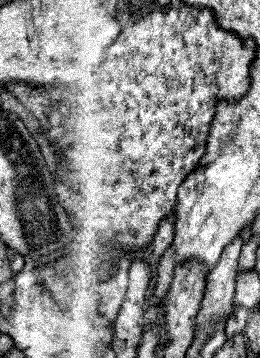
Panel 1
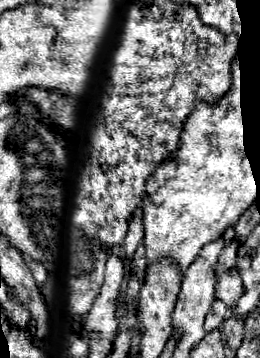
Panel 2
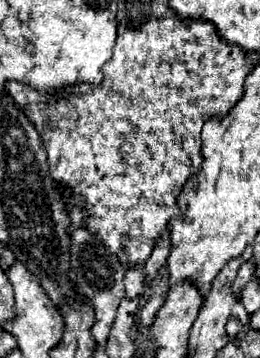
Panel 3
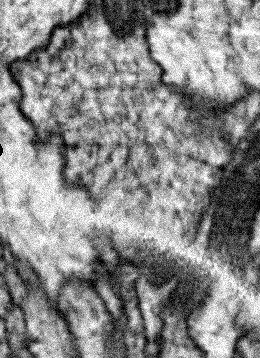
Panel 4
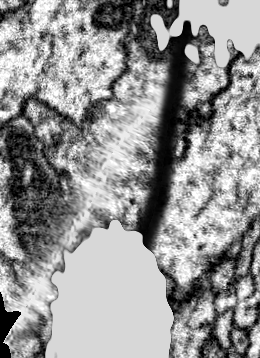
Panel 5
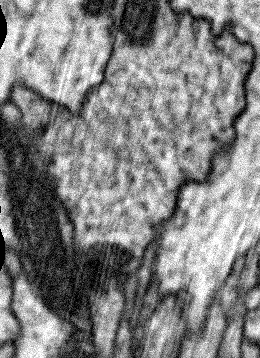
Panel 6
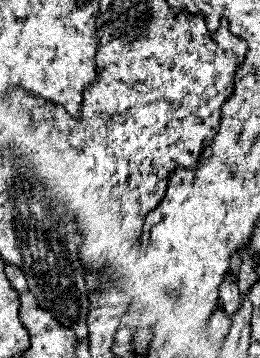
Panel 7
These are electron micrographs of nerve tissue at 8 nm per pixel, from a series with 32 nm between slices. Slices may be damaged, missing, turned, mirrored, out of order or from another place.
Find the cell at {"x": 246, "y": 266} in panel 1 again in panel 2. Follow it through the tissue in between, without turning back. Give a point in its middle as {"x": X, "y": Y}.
{"x": 228, "y": 260}

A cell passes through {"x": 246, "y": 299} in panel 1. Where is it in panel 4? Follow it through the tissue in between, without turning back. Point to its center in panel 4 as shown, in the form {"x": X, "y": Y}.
{"x": 0, "y": 299}

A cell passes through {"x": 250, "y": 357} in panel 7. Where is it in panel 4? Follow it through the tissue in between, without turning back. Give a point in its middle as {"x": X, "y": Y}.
{"x": 0, "y": 349}

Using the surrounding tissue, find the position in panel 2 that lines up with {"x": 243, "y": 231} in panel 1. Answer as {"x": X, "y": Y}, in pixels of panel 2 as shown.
{"x": 227, "y": 230}

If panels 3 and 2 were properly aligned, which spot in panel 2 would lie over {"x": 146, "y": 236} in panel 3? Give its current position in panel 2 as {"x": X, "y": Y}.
{"x": 119, "y": 221}

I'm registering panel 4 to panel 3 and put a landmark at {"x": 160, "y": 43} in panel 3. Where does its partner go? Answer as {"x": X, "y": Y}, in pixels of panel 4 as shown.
{"x": 95, "y": 45}

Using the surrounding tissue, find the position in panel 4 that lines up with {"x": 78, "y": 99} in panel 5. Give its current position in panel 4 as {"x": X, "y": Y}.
{"x": 198, "y": 89}

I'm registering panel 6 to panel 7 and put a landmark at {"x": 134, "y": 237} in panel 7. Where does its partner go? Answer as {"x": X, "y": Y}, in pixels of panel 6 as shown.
{"x": 142, "y": 243}

